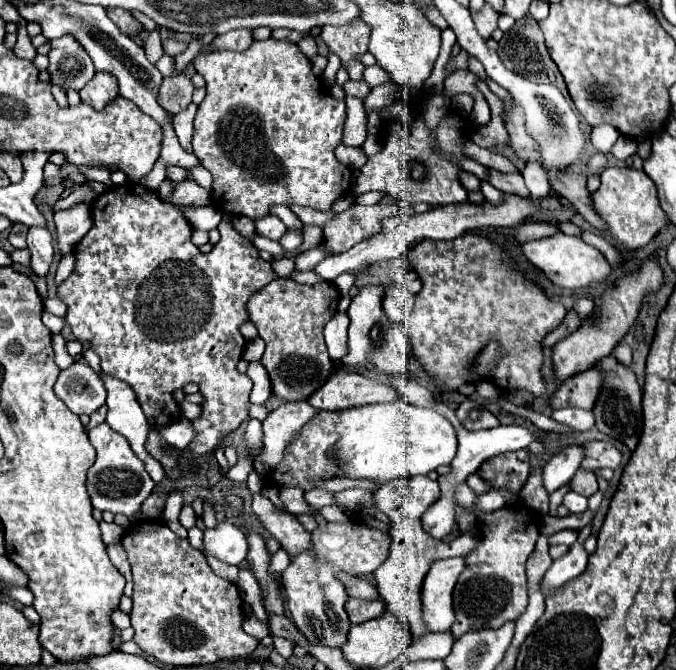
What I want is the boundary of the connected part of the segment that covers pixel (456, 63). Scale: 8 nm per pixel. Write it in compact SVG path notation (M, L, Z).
M461 51L453 61L449 61L449 65L445 67L445 75L451 75L455 69L465 69L467 67L467 53L465 51Z

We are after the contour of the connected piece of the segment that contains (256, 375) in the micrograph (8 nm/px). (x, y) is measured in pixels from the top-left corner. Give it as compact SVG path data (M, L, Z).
M251 363L247 369L247 375L253 382L251 403L263 405L267 401L267 397L271 395L271 379L269 379L265 367L261 363Z

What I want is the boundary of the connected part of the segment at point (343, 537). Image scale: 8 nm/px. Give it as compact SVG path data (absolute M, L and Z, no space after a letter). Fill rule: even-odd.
M327 523L325 529L315 529L311 537L315 543L315 555L297 555L283 571L289 611L293 623L309 643L341 649L347 643L351 621L343 607L347 601L345 587L335 579L333 571L339 569L351 575L373 573L387 559L391 537L389 533L373 531L365 523Z

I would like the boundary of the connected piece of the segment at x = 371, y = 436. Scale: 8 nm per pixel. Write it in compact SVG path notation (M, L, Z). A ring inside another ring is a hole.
M401 395L391 403L371 403L361 407L351 407L347 411L319 411L295 439L287 445L283 461L265 475L265 483L273 483L281 487L299 487L303 491L315 489L321 481L333 477L347 477L347 479L371 479L377 485L385 485L393 479L401 477L415 477L427 475L441 465L449 465L457 453L455 443L455 429L453 425L433 409L423 409L407 403Z

